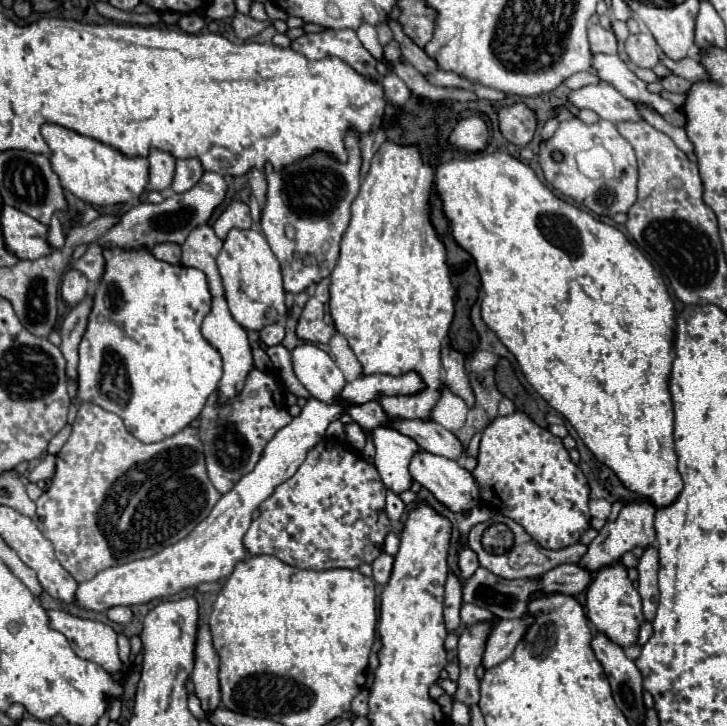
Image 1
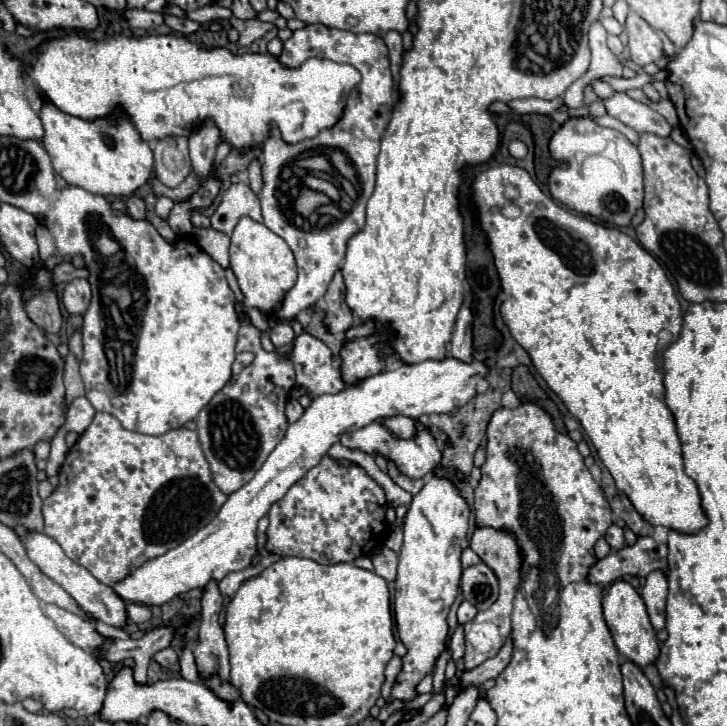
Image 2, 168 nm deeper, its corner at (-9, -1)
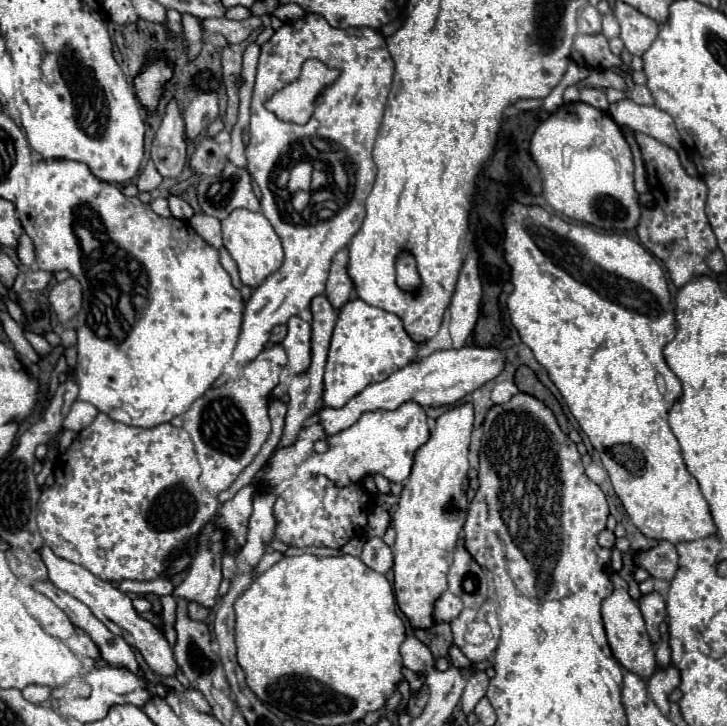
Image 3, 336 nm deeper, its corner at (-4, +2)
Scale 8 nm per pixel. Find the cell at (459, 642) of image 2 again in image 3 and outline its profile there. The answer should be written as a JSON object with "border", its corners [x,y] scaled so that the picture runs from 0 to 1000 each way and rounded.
{"border":[[[622,886],[622,891],[619,891],[619,897],[616,897],[616,902],[619,902],[619,910],[622,910],[622,916],[624,919],[633,919],[633,921],[641,921],[644,916],[646,916],[646,910],[638,905],[638,899]]]}

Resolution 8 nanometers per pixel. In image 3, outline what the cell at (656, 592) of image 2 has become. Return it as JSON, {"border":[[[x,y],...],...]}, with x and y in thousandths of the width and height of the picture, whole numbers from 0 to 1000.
{"border":[[[897,814],[897,817],[883,820],[880,828],[878,828],[878,833],[880,833],[880,842],[883,842],[883,847],[886,847],[891,875],[894,875],[894,880],[902,886],[902,883],[905,883],[905,861],[908,861],[908,858],[913,855],[913,850],[916,850],[913,822],[911,822],[905,814]]]}

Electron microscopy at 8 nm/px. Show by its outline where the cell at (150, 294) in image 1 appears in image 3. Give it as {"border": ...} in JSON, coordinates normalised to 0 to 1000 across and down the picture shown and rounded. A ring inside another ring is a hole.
{"border":[[[80,219],[77,222],[52,222],[39,244],[36,271],[41,277],[41,288],[30,304],[33,304],[36,321],[44,326],[47,337],[50,337],[52,368],[61,373],[74,373],[74,376],[94,371],[113,390],[113,398],[116,398],[116,423],[105,434],[105,461],[107,461],[105,519],[107,519],[107,530],[110,530],[107,550],[127,555],[135,566],[151,572],[157,580],[165,580],[165,583],[182,585],[182,588],[195,588],[195,591],[215,588],[220,583],[231,583],[239,574],[256,569],[261,563],[264,552],[278,547],[292,533],[292,528],[305,517],[308,503],[319,494],[319,483],[325,478],[325,470],[330,461],[330,448],[333,448],[336,415],[333,415],[330,401],[325,401],[319,395],[316,379],[305,371],[305,365],[300,360],[300,346],[292,343],[289,337],[283,337],[272,326],[272,321],[261,313],[259,304],[248,304],[242,299],[226,302],[226,299],[215,296],[212,291],[206,291],[206,285],[195,282],[190,271],[171,271],[165,266],[165,260],[160,260],[157,255],[132,247],[116,225],[80,222]],[[168,555],[179,555],[187,563],[187,569],[179,572],[176,566],[162,563]]]}

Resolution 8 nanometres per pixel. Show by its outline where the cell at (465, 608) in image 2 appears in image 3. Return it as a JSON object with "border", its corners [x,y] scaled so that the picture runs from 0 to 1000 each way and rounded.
{"border":[[[613,814],[602,828],[600,828],[600,833],[597,833],[597,847],[602,850],[602,853],[608,853],[608,855],[622,855],[622,853],[627,853],[630,847],[633,847],[633,842],[638,839],[638,833],[635,833],[635,825],[633,822],[627,822],[624,817],[619,817],[619,814]]]}

